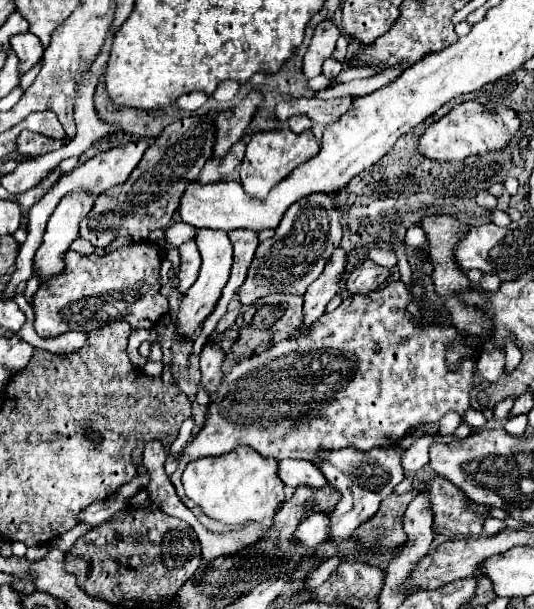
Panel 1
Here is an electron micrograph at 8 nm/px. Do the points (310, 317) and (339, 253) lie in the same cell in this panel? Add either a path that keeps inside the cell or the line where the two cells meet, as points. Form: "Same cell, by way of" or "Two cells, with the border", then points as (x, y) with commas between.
Same cell, by way of (317, 311)

